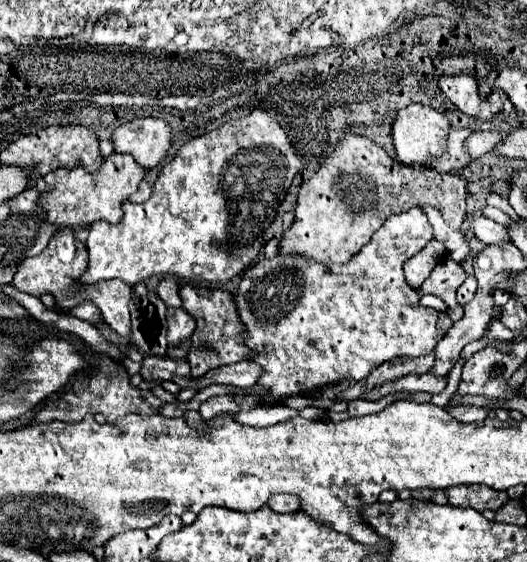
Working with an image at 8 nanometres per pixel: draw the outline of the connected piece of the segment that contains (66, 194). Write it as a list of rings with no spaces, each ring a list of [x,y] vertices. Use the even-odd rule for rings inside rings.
[[[113,153],[105,159],[99,171],[87,173],[83,167],[75,169],[55,169],[47,173],[43,179],[45,183],[53,183],[51,191],[45,191],[39,197],[39,203],[45,207],[49,221],[57,227],[79,227],[79,225],[91,225],[99,219],[105,219],[109,223],[117,223],[123,217],[121,205],[127,201],[139,187],[139,183],[145,177],[145,169],[125,153]]]

